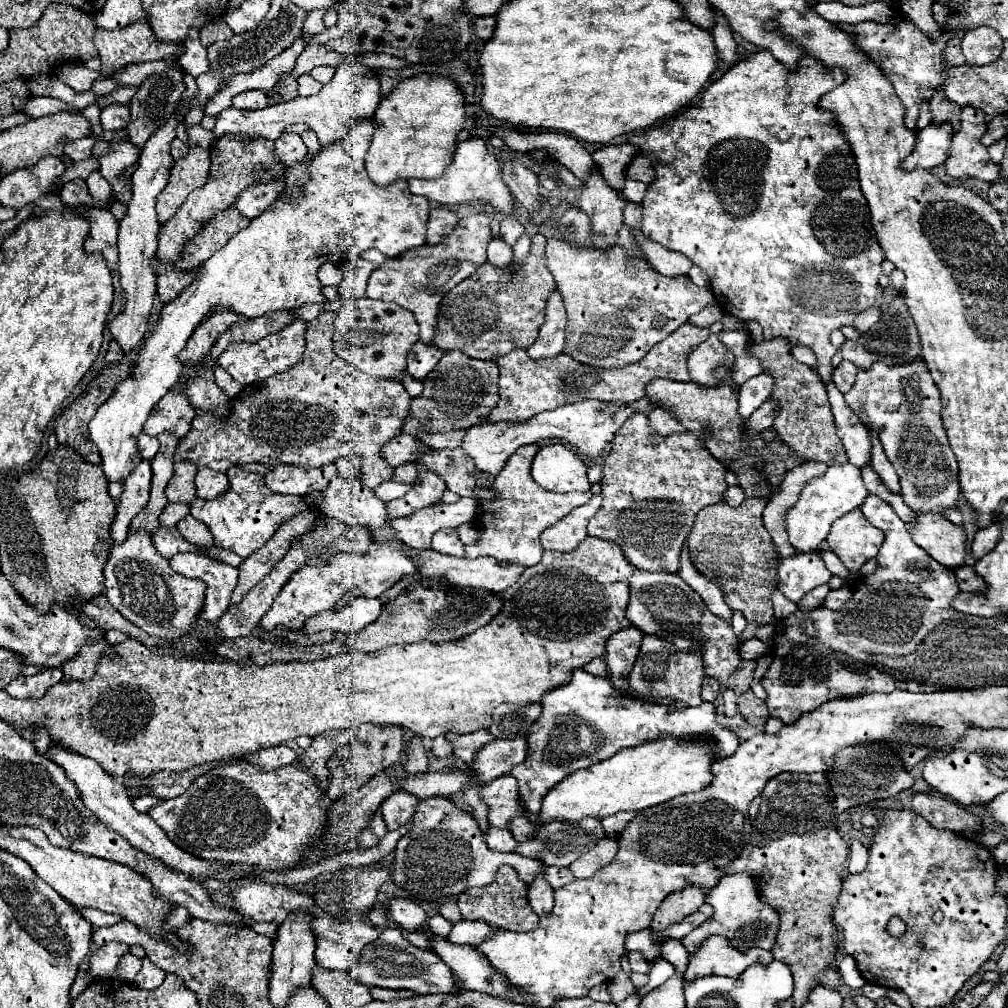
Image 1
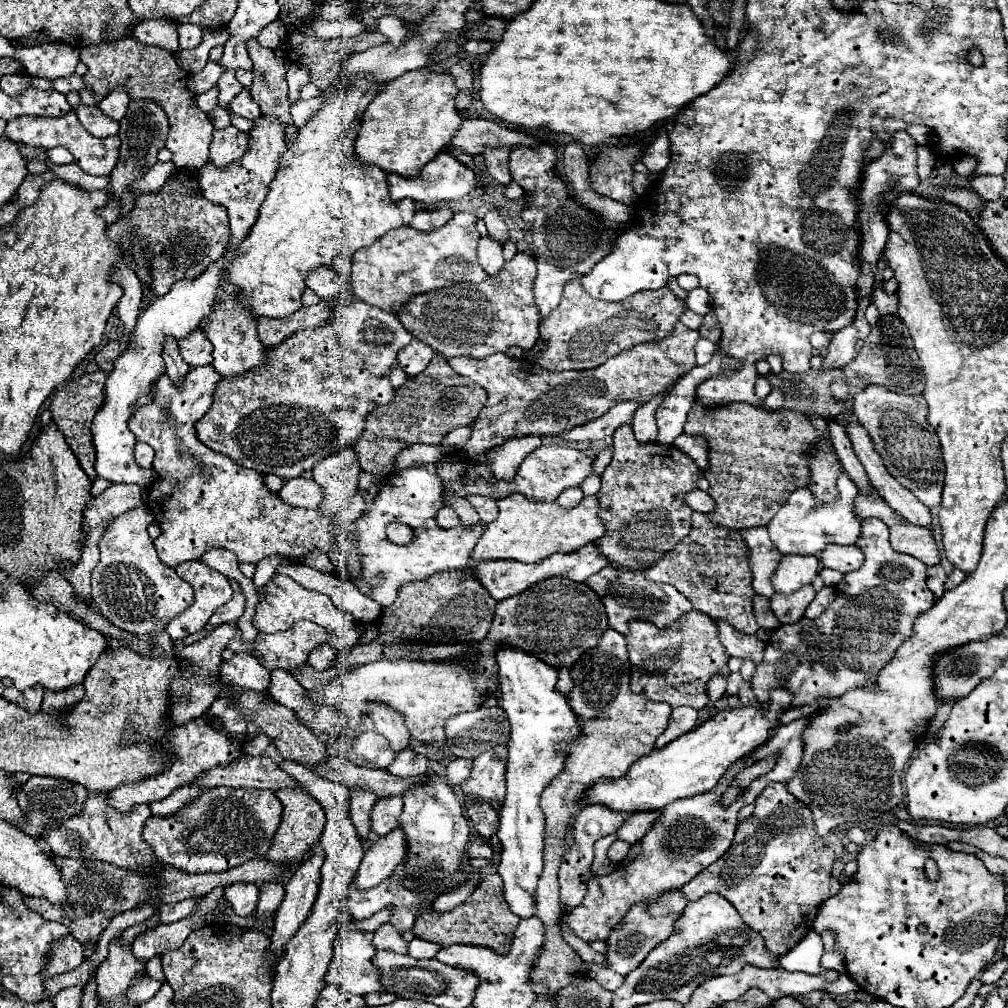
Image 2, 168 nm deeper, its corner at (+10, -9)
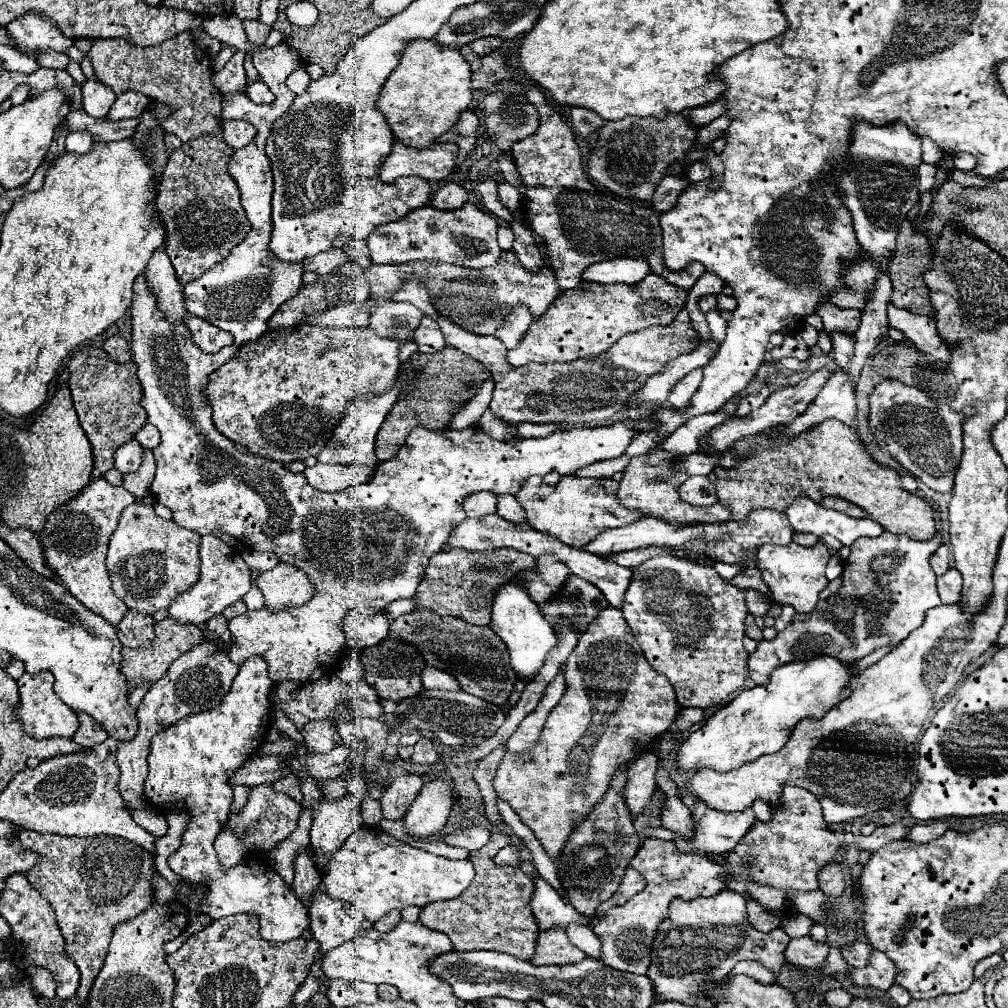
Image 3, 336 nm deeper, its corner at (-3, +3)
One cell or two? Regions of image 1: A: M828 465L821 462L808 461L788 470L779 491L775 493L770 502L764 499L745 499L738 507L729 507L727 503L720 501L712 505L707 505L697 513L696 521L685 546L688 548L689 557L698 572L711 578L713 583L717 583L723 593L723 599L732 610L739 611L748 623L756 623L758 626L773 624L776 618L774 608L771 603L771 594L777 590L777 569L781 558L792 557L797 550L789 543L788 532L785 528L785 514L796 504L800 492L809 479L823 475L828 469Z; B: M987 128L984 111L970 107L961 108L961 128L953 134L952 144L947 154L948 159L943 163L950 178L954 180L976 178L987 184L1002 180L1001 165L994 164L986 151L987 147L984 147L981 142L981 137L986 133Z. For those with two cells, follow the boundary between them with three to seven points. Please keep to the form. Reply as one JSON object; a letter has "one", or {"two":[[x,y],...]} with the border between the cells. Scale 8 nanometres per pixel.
{"A":{"two":[[768,502],[762,511],[762,526],[770,536],[775,552],[780,558]]},"B":"one"}

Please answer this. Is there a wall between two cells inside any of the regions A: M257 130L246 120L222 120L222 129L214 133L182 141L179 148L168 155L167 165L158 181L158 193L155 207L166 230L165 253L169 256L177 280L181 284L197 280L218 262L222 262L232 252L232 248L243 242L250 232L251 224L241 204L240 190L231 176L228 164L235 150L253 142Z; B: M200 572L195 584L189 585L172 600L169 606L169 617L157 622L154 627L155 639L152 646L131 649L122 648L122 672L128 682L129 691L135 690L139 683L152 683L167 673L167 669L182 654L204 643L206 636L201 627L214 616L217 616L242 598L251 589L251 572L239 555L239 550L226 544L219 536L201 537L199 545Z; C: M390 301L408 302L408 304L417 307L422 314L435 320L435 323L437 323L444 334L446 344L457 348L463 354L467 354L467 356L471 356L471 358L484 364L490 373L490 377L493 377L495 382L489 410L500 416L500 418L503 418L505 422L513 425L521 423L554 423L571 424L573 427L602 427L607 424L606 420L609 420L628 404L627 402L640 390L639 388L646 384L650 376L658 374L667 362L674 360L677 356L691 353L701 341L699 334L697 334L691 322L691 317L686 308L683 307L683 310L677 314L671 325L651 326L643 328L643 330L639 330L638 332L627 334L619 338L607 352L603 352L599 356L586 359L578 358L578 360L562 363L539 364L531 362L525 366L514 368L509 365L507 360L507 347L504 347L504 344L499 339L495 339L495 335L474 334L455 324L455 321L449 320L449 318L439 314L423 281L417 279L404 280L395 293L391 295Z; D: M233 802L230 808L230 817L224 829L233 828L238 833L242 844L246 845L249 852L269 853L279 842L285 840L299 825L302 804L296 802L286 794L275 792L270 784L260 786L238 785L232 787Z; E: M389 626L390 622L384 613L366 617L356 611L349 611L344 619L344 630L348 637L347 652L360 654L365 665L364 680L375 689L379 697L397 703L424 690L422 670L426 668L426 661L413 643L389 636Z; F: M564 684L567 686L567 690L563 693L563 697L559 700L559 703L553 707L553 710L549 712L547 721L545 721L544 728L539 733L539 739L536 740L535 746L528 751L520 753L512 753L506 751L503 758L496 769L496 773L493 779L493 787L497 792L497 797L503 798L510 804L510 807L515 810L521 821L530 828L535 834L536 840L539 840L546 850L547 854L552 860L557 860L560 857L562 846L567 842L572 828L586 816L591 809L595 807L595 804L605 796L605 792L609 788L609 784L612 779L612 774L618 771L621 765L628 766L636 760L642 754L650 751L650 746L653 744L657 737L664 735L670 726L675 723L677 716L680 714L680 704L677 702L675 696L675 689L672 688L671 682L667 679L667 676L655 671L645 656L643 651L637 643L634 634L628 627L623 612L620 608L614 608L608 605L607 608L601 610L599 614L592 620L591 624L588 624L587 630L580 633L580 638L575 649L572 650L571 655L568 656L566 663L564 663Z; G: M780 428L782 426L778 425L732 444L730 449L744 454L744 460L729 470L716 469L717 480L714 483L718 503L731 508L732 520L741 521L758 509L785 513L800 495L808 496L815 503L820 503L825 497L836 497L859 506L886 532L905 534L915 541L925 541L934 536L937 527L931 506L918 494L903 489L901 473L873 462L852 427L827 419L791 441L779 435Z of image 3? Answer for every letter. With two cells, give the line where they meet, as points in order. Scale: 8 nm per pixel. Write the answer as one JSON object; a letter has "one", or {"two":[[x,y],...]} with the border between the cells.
{"A":{"two":[[222,128],[222,137],[234,150]]},"B":{"two":[[169,617],[183,623],[201,626]]},"C":"one","D":{"two":[[250,787],[243,808],[237,814],[230,815]]},"E":{"two":[[388,635],[385,635],[376,644],[363,648],[358,653]]},"F":"one","G":"one"}

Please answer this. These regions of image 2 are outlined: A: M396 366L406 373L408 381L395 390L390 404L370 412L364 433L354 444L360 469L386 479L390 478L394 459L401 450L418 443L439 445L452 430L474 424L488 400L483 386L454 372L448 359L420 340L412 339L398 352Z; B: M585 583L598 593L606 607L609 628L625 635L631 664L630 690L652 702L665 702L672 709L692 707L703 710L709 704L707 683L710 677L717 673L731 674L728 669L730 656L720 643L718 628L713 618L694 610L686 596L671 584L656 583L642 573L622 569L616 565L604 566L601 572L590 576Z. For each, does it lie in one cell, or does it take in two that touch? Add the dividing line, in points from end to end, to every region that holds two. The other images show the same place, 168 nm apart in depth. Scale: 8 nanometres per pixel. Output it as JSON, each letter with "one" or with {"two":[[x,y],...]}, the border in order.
{"A":{"two":[[436,353],[420,373],[408,378]]},"B":{"two":[[692,610],[684,613],[664,630],[650,622],[637,619],[629,625],[625,635]]}}

